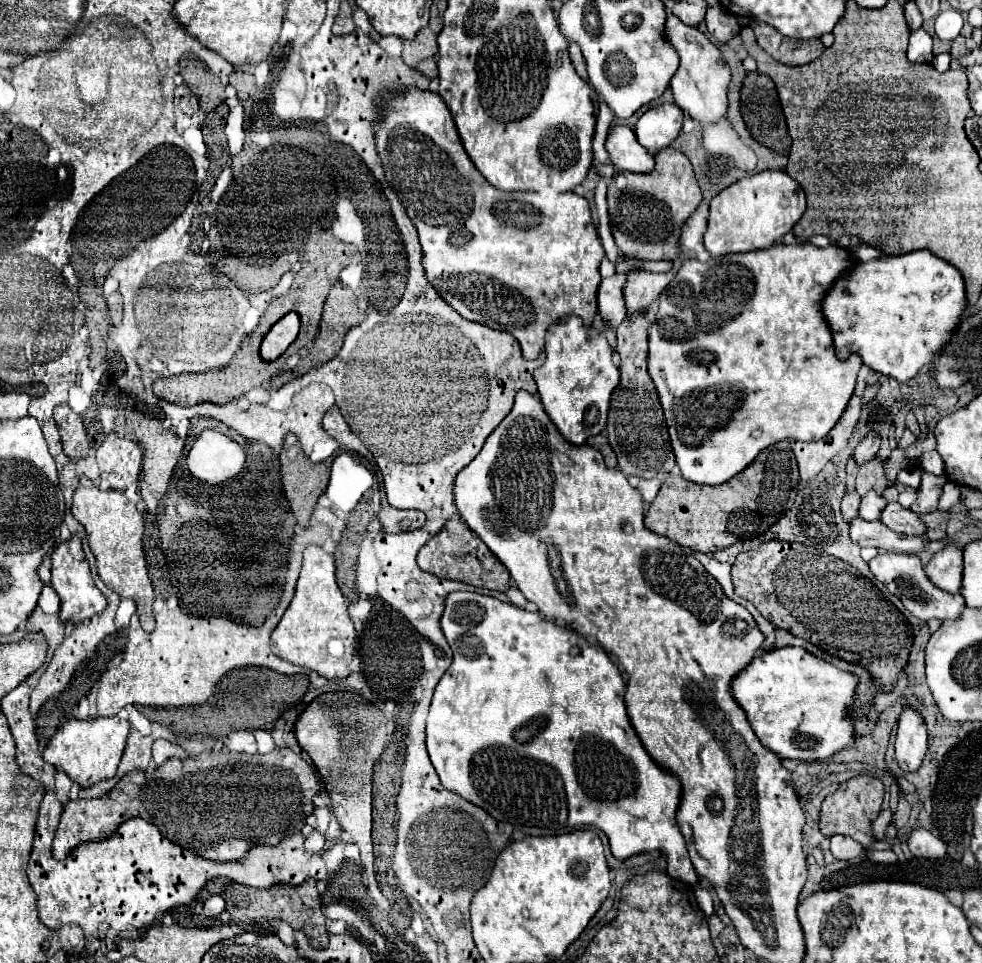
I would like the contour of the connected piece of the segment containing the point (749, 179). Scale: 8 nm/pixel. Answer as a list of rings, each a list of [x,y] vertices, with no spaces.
[[[783,170],[757,172],[727,186],[711,200],[703,244],[711,256],[769,248],[791,232],[793,224],[803,212],[805,194],[791,176],[787,176]]]

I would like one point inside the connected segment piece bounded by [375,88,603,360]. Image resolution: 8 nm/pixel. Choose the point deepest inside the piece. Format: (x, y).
(516, 261)

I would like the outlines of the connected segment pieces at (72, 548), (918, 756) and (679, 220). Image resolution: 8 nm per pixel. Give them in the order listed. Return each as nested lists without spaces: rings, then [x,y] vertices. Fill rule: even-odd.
[[[71,536],[69,540],[61,542],[53,554],[51,554],[51,586],[61,598],[61,620],[63,622],[81,622],[87,620],[99,612],[103,612],[107,600],[101,594],[101,590],[95,586],[91,574],[89,574],[89,564],[85,560],[85,552],[81,548],[81,538]]]
[[[905,706],[899,718],[897,738],[895,738],[895,758],[901,770],[913,772],[921,766],[927,754],[927,728],[923,716]]]
[[[665,148],[655,154],[655,168],[649,174],[625,172],[627,186],[633,192],[623,192],[611,182],[607,206],[611,216],[611,232],[617,248],[627,258],[635,260],[675,260],[681,254],[681,232],[691,214],[699,208],[703,194],[695,180],[693,166],[683,152]]]

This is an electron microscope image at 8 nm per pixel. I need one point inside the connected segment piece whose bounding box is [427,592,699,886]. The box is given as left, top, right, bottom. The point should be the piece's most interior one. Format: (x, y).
(529, 723)

